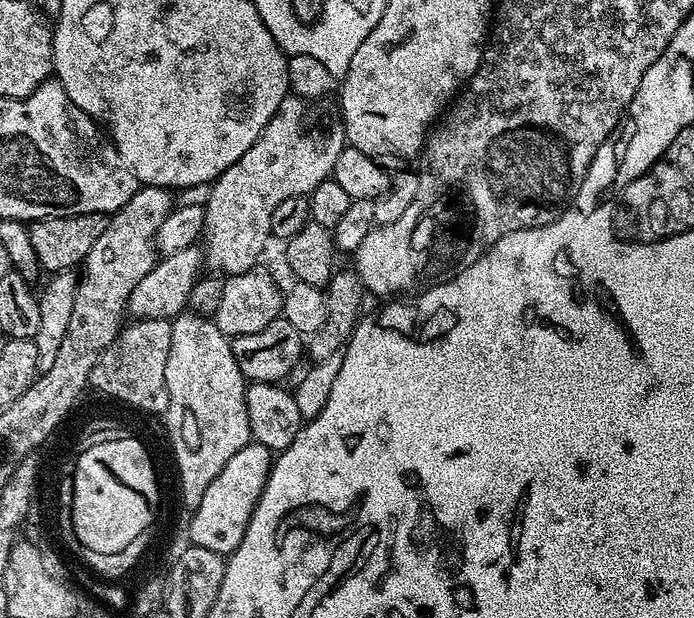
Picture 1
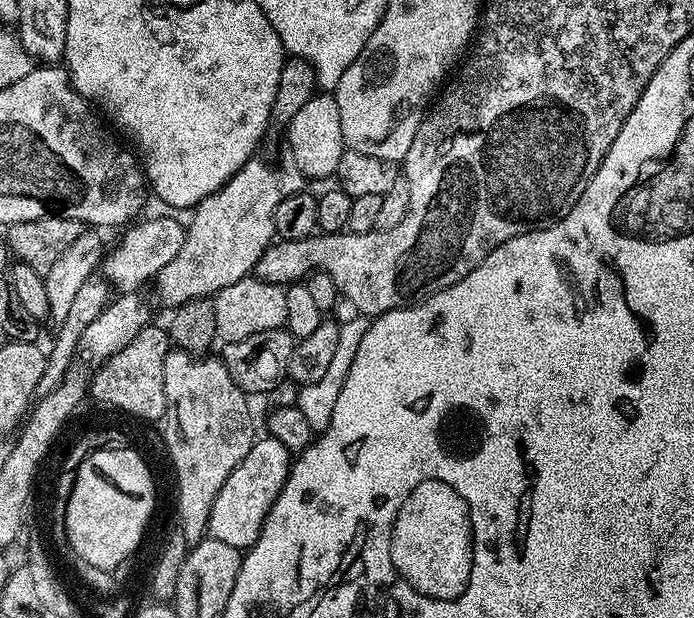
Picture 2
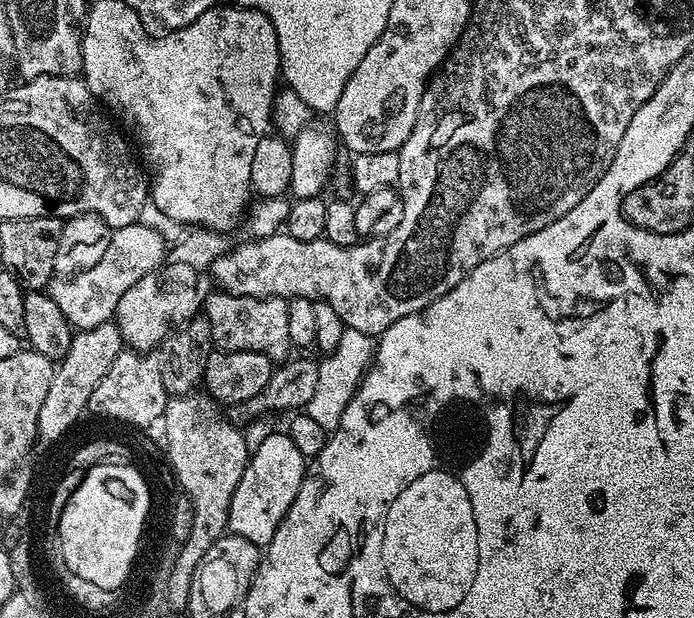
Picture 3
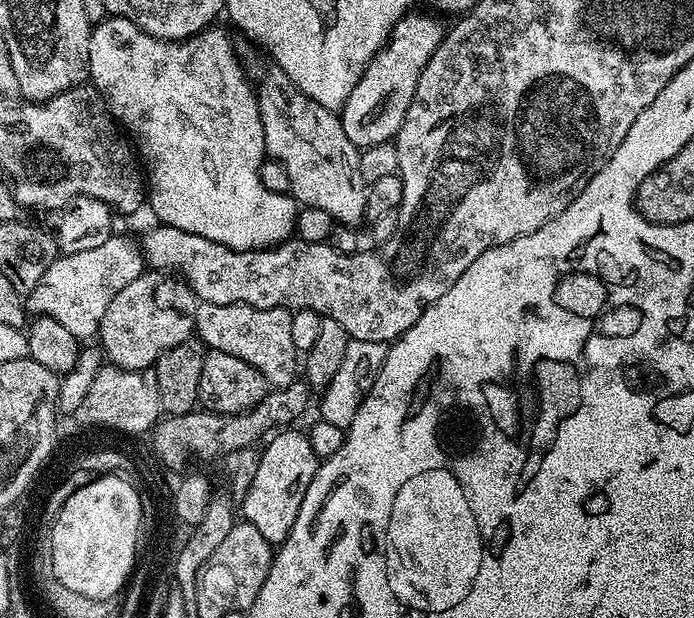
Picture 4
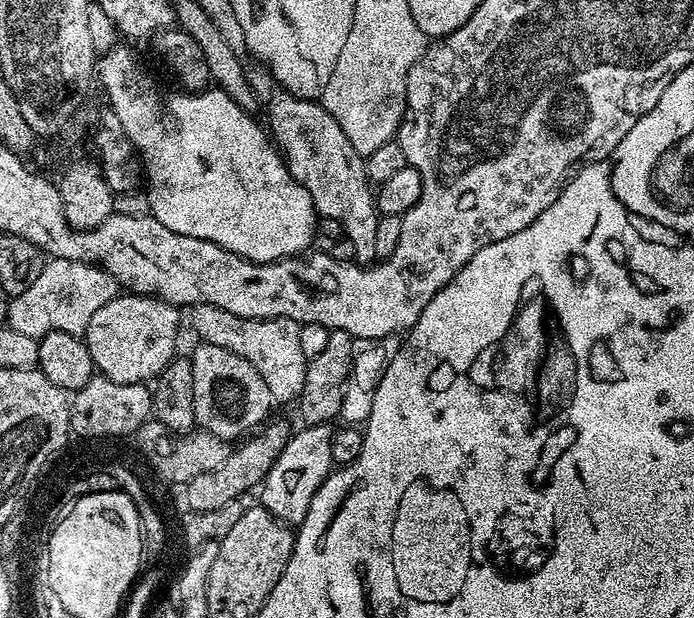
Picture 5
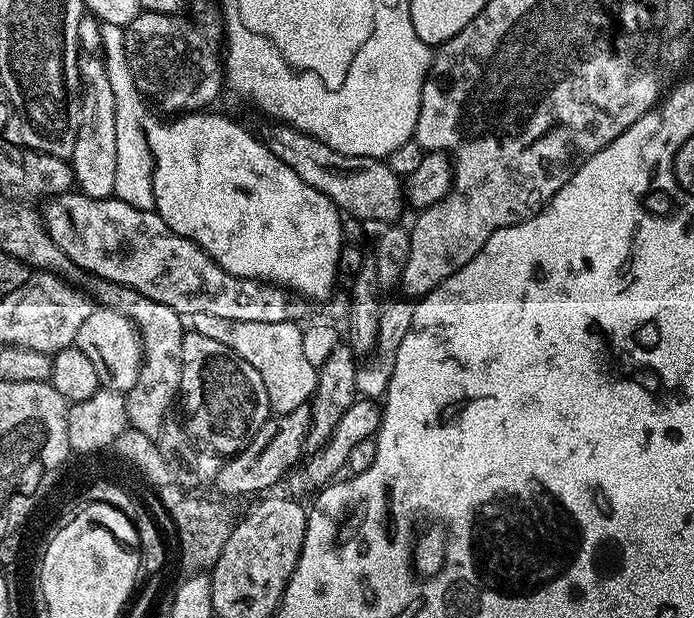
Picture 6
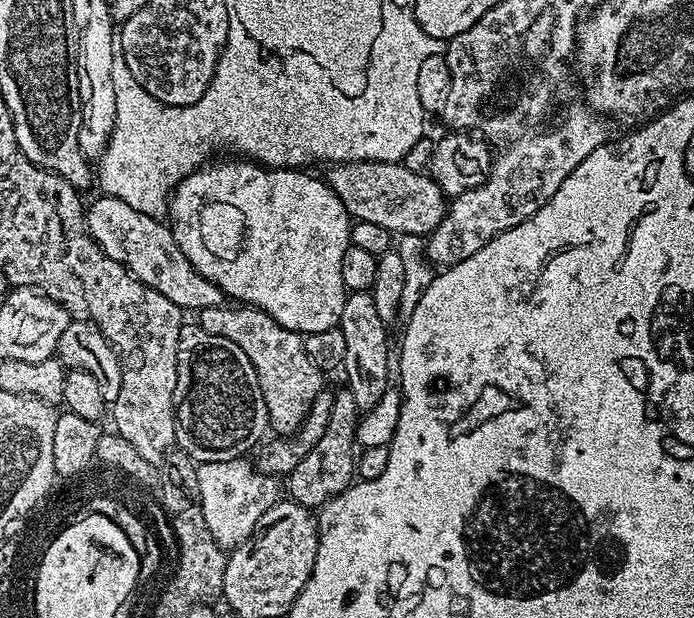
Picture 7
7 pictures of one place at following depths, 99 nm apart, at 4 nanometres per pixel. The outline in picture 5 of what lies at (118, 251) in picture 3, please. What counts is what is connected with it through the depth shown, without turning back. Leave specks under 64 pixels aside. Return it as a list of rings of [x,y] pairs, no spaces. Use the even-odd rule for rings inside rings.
[[[49,259],[45,263],[42,274],[38,274],[30,287],[22,290],[22,294],[11,297],[8,301],[7,327],[19,330],[21,334],[30,334],[30,338],[39,340],[41,336],[51,332],[65,332],[83,337],[84,331],[90,326],[90,318],[94,318],[94,310],[102,310],[106,302],[110,302],[118,294],[116,280],[103,268],[95,264],[87,264],[81,260]]]

